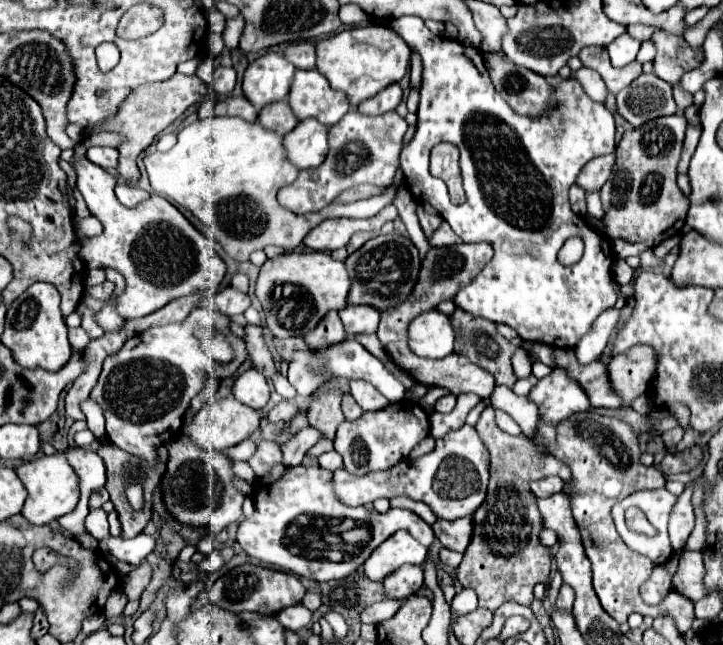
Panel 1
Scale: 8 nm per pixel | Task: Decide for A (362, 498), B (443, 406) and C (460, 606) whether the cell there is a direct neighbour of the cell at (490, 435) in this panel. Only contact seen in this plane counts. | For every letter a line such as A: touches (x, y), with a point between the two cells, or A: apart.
A: touches (488, 470)
B: apart
C: touches (475, 593)

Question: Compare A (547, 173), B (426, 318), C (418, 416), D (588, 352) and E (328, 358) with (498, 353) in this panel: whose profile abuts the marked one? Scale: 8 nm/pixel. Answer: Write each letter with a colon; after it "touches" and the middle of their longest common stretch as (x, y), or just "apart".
A: touches (475, 315)
B: touches (453, 332)
C: apart
D: apart
E: apart

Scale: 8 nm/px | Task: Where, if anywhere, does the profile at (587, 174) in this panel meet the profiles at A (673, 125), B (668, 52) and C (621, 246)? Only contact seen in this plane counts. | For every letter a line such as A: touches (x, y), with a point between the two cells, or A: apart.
A: touches (610, 173)
B: apart
C: apart

